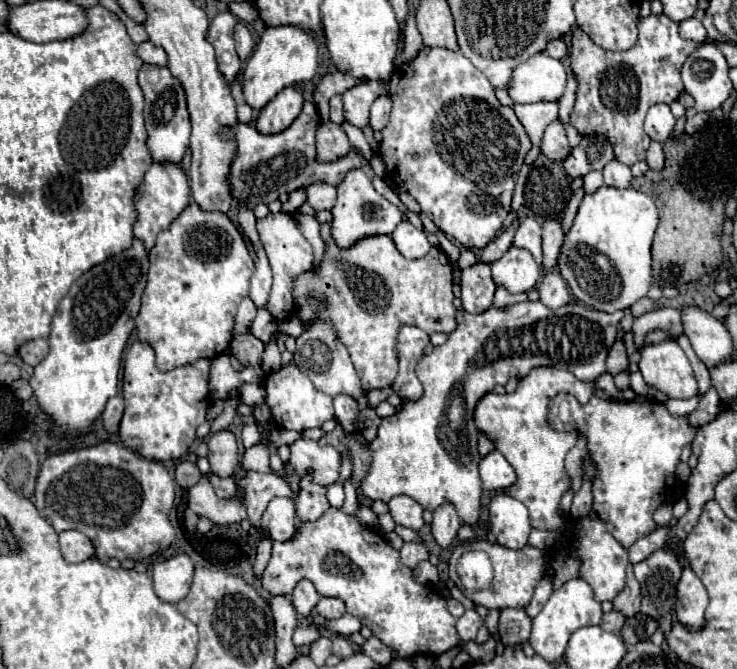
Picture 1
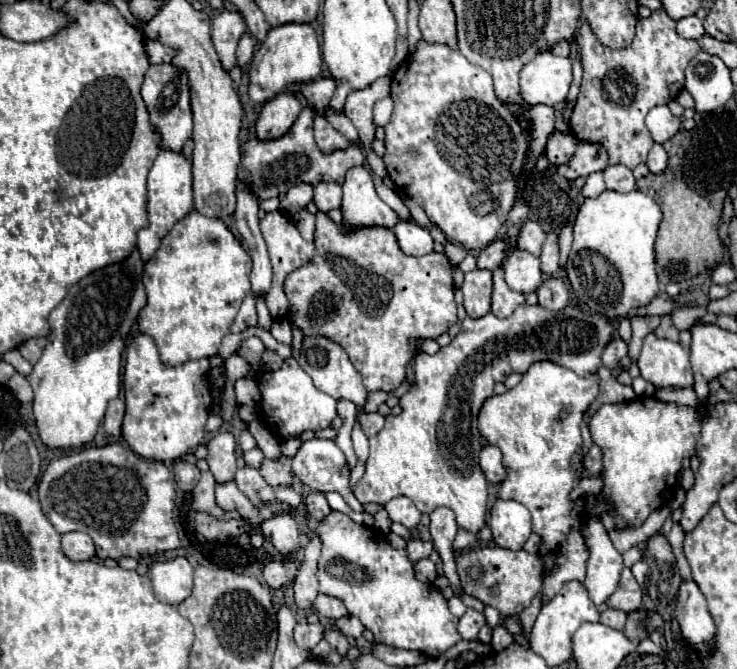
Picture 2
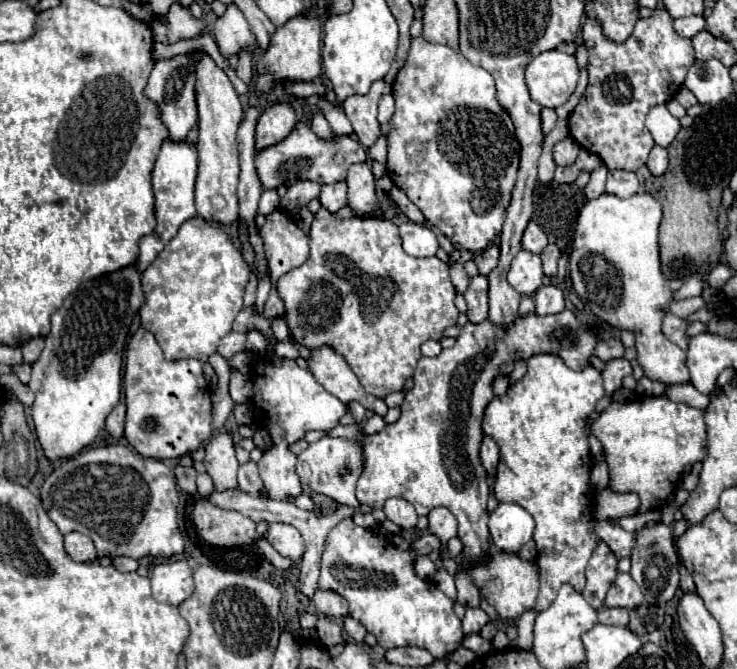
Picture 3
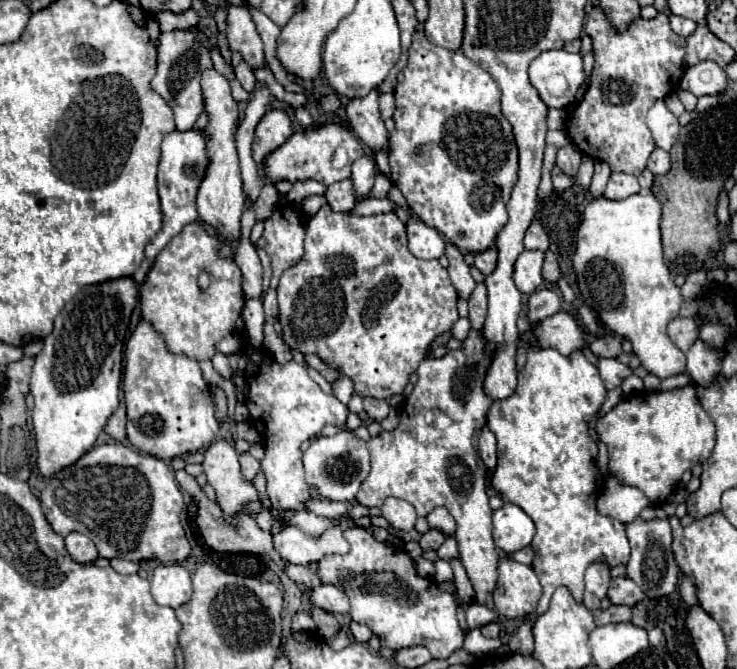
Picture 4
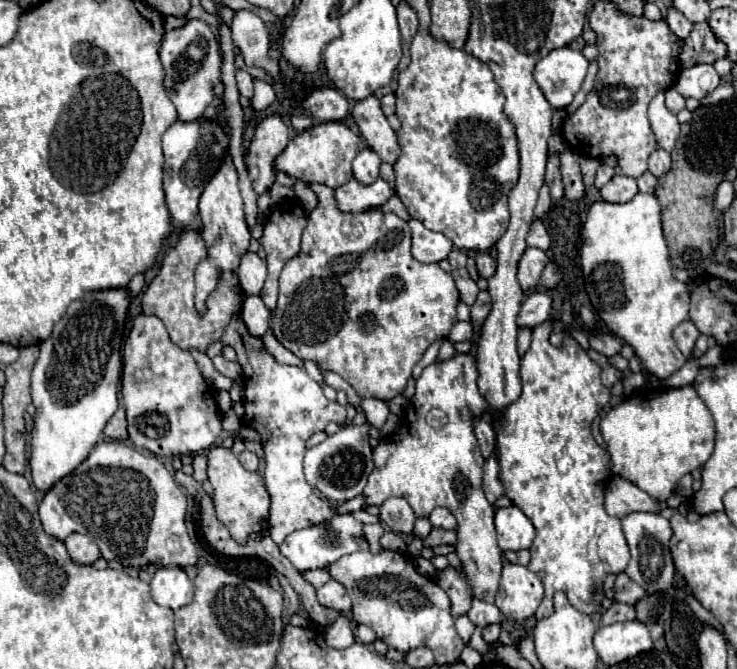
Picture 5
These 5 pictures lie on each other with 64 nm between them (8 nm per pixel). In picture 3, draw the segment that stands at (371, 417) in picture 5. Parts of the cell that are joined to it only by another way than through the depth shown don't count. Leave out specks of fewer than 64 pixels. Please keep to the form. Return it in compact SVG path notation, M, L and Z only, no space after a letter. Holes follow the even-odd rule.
M318 348L318 350L310 350L310 352L312 352L312 360L308 362L308 366L310 366L314 378L330 394L334 394L344 404L358 400L366 410L372 410L378 416L386 416L388 406L384 399L365 392L358 382L358 378L354 376L354 372L348 368L348 364L344 362L344 358L340 354L332 352L332 348Z

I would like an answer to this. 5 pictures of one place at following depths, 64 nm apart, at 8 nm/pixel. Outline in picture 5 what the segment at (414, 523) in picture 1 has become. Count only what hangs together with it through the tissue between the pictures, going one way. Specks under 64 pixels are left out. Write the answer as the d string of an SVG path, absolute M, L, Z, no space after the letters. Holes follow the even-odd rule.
M388 498L382 506L380 506L380 520L382 524L386 524L392 532L402 532L402 534L410 534L414 530L414 512L410 508L410 504L404 498Z

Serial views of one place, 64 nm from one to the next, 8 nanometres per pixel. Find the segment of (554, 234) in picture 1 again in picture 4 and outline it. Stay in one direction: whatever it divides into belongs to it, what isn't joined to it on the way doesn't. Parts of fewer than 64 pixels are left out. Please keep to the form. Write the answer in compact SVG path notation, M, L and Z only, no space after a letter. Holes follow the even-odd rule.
M546 252L546 260L544 260L544 268L542 268L542 278L550 284L558 282L560 278L560 268L558 268L558 262L556 262L556 254L552 252Z

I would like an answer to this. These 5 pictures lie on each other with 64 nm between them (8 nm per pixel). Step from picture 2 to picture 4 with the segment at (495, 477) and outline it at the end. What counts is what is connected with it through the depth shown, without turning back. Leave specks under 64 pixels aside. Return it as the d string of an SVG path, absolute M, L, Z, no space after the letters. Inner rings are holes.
M484 426L480 434L480 458L486 464L486 468L492 470L496 466L496 438L488 426Z

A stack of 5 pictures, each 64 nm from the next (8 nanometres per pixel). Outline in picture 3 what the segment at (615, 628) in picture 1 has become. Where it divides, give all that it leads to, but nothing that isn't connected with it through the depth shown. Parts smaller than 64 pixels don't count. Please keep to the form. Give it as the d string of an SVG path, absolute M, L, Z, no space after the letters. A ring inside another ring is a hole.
M604 608L598 612L598 622L600 624L628 624L628 608Z

